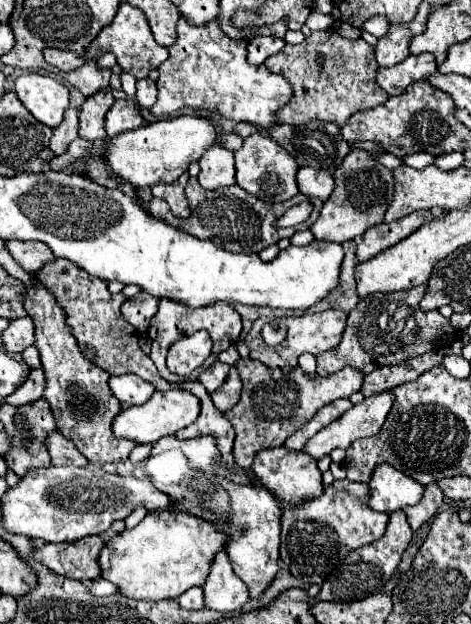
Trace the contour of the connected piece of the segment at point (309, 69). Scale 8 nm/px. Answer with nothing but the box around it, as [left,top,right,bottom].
[264,28,388,126]

